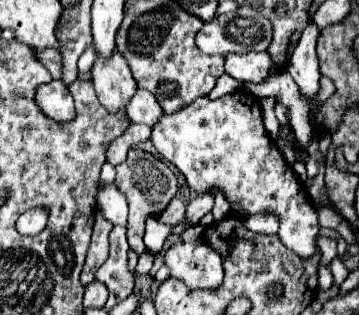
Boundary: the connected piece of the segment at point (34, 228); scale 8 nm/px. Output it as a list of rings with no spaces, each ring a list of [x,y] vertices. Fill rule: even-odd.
[[[33,208],[33,210],[27,210],[19,216],[17,220],[17,232],[19,234],[25,234],[25,236],[35,236],[39,234],[41,230],[45,230],[47,226],[47,210],[45,208]]]

